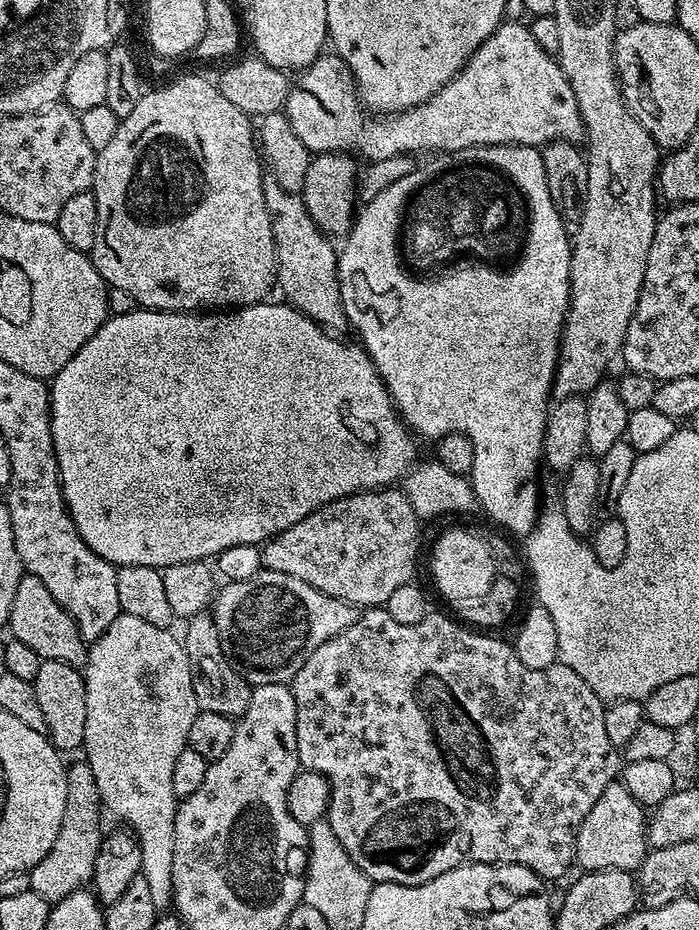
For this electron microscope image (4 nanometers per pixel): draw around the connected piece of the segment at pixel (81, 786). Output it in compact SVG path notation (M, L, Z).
M78 760L73 765L70 764L65 772L67 774L67 798L62 826L59 827L58 837L54 840L47 857L42 858L42 862L30 871L32 891L46 898L50 904L85 887L91 881L95 860L104 839L104 831L102 832L100 828L102 805L93 770L87 761Z

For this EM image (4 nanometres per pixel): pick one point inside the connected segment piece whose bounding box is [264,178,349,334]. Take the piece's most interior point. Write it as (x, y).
(306, 270)

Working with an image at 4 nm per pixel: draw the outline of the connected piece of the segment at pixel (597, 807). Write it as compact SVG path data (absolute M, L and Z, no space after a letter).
M623 782L608 784L598 802L590 806L590 814L586 814L586 822L582 822L578 830L575 863L581 864L584 872L622 870L635 873L649 851L645 808L637 802L634 794L630 794L630 790L626 790Z

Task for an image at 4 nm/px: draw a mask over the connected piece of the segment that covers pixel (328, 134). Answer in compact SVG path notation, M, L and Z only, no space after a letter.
M501 23L500 27L494 30L494 34L490 38L486 38L486 42L482 42L482 46L478 46L476 53L464 64L464 69L453 80L446 82L446 86L442 86L442 90L438 90L426 102L422 102L413 108L407 108L405 112L395 114L373 114L369 112L360 102L360 94L356 91L356 83L350 74L348 64L342 62L342 58L335 54L321 54L310 67L303 69L299 73L300 88L293 87L289 91L282 111L287 116L290 126L294 126L294 134L298 134L298 138L302 138L302 143L308 147L309 152L313 154L322 152L355 154L357 157L365 156L365 161L368 162L381 160L382 158L394 158L395 156L421 154L420 152L428 152L424 154L457 152L458 150L477 148L478 146L490 146L491 144L528 144L531 148L540 148L543 145L549 144L551 140L583 141L585 139L584 123L578 110L578 98L574 98L574 90L562 70L559 59L553 53L542 50L542 46L538 46L538 42L534 42L534 34L532 33L531 27L524 25L523 28L520 24L508 23Z

